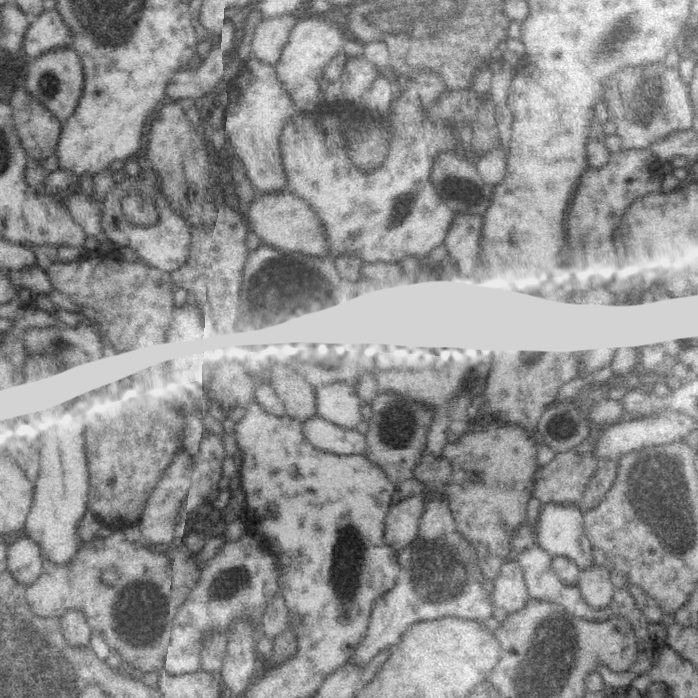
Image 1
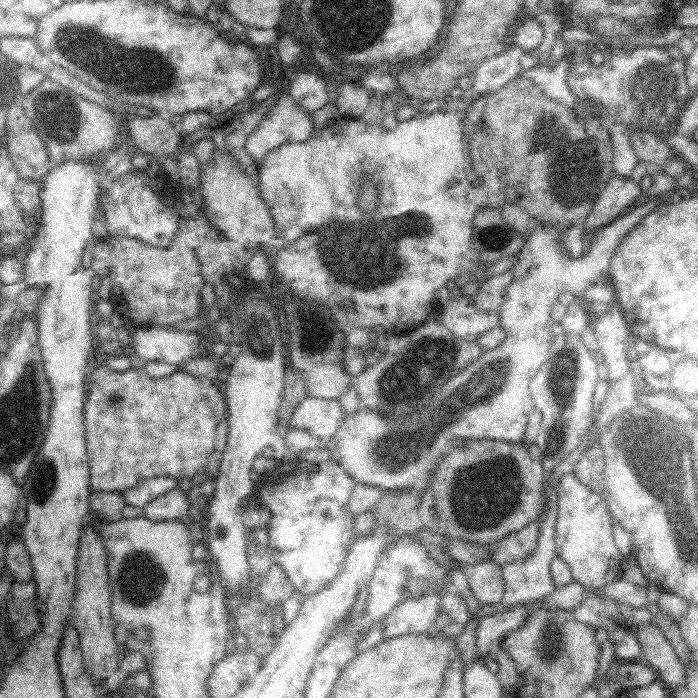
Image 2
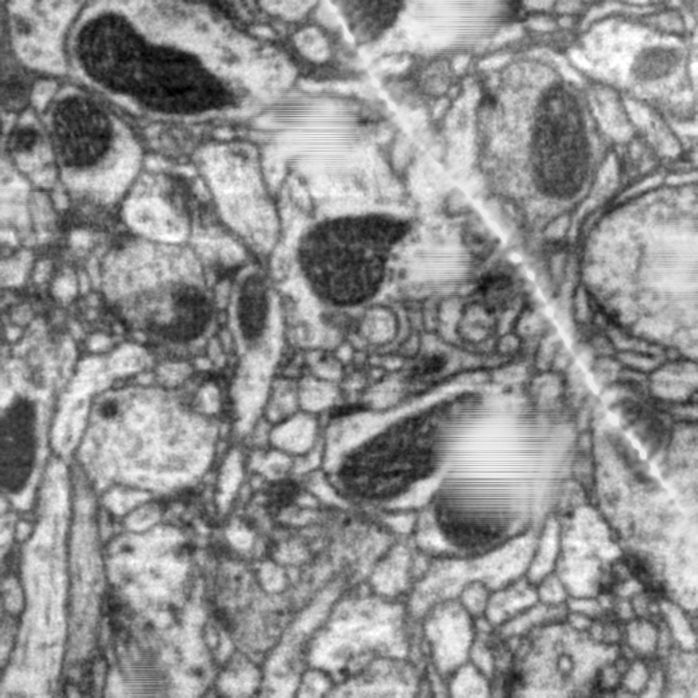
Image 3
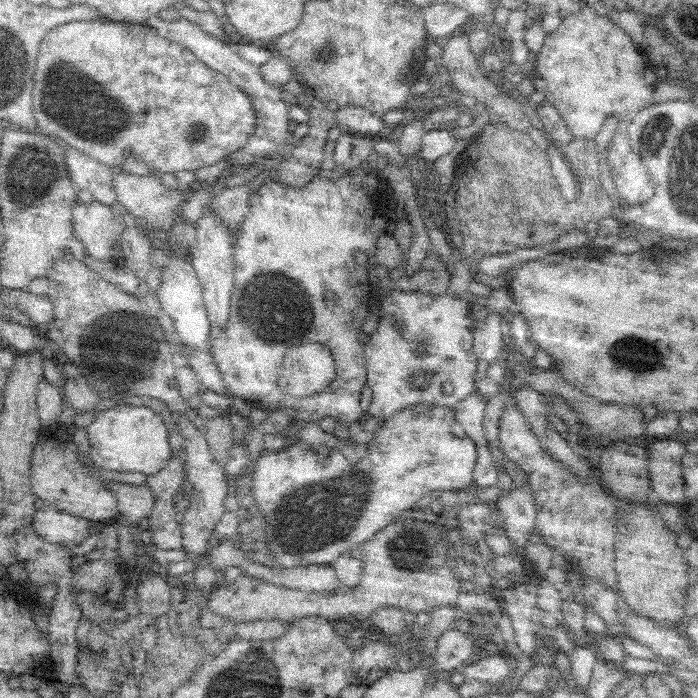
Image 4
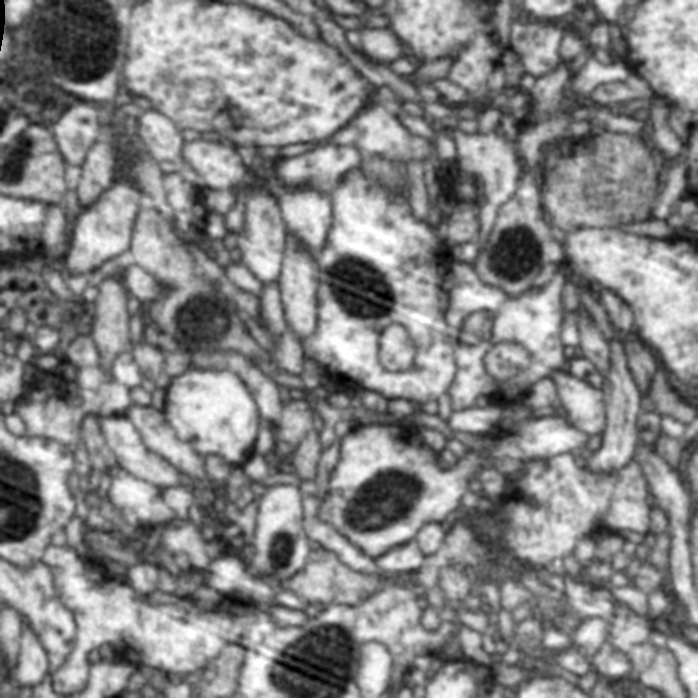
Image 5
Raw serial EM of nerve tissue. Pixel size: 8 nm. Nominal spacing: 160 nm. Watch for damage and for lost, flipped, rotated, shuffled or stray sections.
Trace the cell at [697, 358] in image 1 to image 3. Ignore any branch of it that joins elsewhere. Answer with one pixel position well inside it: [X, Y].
[675, 383]

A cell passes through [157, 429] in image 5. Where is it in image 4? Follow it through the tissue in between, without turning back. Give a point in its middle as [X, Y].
[135, 503]

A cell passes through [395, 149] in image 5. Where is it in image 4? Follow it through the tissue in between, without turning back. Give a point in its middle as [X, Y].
[271, 135]

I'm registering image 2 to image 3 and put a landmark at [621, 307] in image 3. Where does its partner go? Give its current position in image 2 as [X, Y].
[638, 313]

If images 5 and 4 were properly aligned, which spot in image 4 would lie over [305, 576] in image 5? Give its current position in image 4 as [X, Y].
[227, 598]

